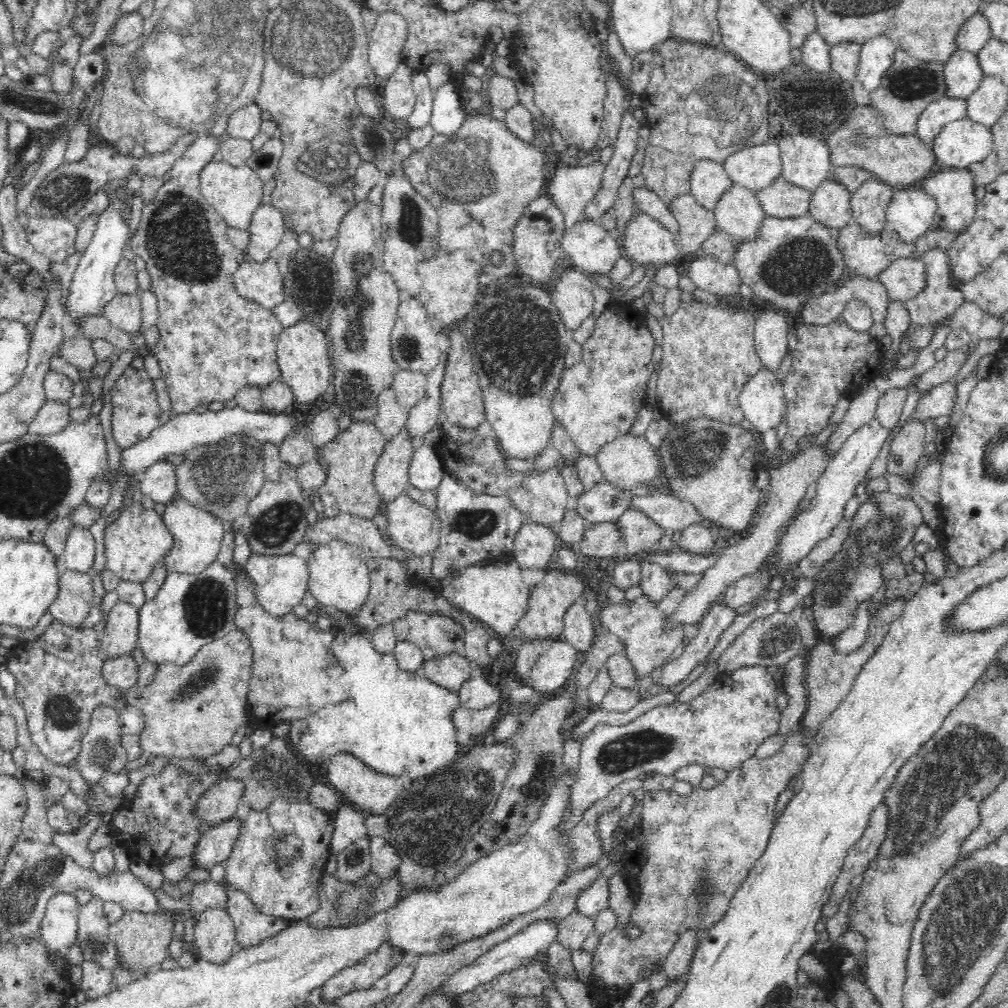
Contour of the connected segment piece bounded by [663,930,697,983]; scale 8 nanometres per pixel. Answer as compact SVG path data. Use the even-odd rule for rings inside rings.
M688 930L680 936L663 966L668 983L676 982L678 978L686 976L696 948L696 942L696 934L693 930Z

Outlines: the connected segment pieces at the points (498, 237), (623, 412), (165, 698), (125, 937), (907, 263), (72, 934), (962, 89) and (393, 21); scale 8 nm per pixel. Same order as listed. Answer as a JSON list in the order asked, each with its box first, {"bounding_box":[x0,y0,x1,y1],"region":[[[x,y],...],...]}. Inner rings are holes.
[{"bounding_box":[401,109,545,292],"region":[[[489,109],[469,114],[466,120],[464,120],[464,124],[462,124],[456,132],[452,132],[451,135],[444,135],[444,133],[434,134],[431,141],[432,142],[423,150],[418,150],[418,152],[414,151],[408,158],[402,159],[401,168],[404,169],[404,172],[408,175],[408,179],[410,179],[412,185],[416,187],[416,190],[424,195],[437,210],[439,216],[439,245],[436,250],[441,253],[454,249],[456,251],[470,253],[472,257],[477,258],[479,261],[481,260],[482,267],[484,267],[484,274],[482,274],[482,279],[480,280],[483,286],[481,292],[483,292],[486,288],[493,288],[496,279],[503,280],[514,272],[514,255],[512,253],[514,226],[516,226],[516,222],[520,220],[523,208],[530,203],[533,198],[543,193],[545,184],[544,172],[542,171],[544,170],[543,149],[539,142],[529,143],[522,139],[522,137],[517,137],[507,128],[507,125],[502,120],[492,118]],[[491,252],[500,252],[500,256],[502,256],[502,264],[500,264],[500,266],[496,266],[496,264],[493,264],[492,260],[490,260],[490,258],[492,258]]]},{"bounding_box":[551,298,655,455],"region":[[[613,298],[599,315],[594,316],[594,321],[591,335],[581,344],[581,361],[564,370],[551,404],[555,419],[562,421],[581,455],[594,455],[605,442],[630,432],[640,408],[645,404],[646,383],[655,370],[652,360],[654,339],[646,317],[630,303]]]},{"bounding_box":[123,627,254,762],"region":[[[236,627],[224,638],[204,644],[199,651],[183,665],[162,663],[155,668],[148,684],[136,682],[130,685],[123,694],[126,704],[135,707],[143,714],[144,726],[139,732],[139,743],[142,752],[155,758],[178,758],[204,762],[220,754],[222,748],[232,742],[232,736],[249,722],[247,699],[254,667],[254,650],[244,630]]]},{"bounding_box":[109,907,174,976],"region":[[[160,907],[157,911],[142,909],[123,909],[118,919],[109,924],[109,938],[120,953],[120,961],[130,974],[142,976],[150,970],[159,968],[160,964],[170,956],[169,945],[174,936],[174,922],[170,910]]]},{"bounding_box":[878,259,928,299],"region":[[[896,259],[878,278],[886,285],[889,298],[911,299],[928,286],[928,273],[923,259]]]},{"bounding_box":[38,892,79,951],"region":[[[57,892],[46,900],[38,936],[49,951],[67,951],[76,944],[79,910],[73,894]]]},{"bounding_box":[942,50,985,98],"region":[[[955,50],[942,65],[947,98],[968,98],[985,77],[975,53]]]},{"bounding_box":[368,11,407,84],"region":[[[396,11],[377,14],[376,23],[369,33],[368,56],[379,84],[388,80],[398,64],[403,62],[407,28],[405,18]]]}]

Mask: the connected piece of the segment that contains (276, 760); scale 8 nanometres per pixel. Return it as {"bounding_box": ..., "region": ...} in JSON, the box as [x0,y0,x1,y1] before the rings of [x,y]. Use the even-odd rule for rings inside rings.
{"bounding_box":[221,737,315,811],"region":[[[272,737],[266,746],[254,749],[249,756],[240,758],[232,766],[224,769],[221,777],[239,780],[243,784],[241,802],[258,811],[267,808],[274,801],[306,802],[306,792],[315,785],[315,779],[306,764],[296,757],[284,738]]]}

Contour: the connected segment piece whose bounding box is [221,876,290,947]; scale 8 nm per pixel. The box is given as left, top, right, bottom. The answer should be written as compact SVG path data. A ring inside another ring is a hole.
M226 876L221 881L225 892L225 906L235 924L237 946L255 945L264 937L274 936L286 928L289 919L262 913L248 893L230 885Z

